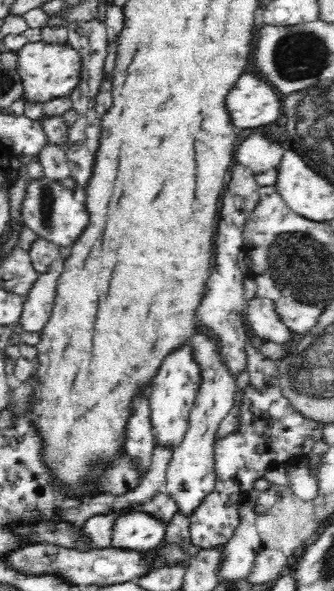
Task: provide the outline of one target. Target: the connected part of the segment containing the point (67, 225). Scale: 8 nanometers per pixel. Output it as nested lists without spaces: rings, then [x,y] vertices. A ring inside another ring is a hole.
[[[50,178],[36,180],[27,185],[23,197],[23,220],[38,237],[59,246],[70,247],[88,225],[88,210],[85,204],[74,198],[74,191],[62,186],[61,181]]]

